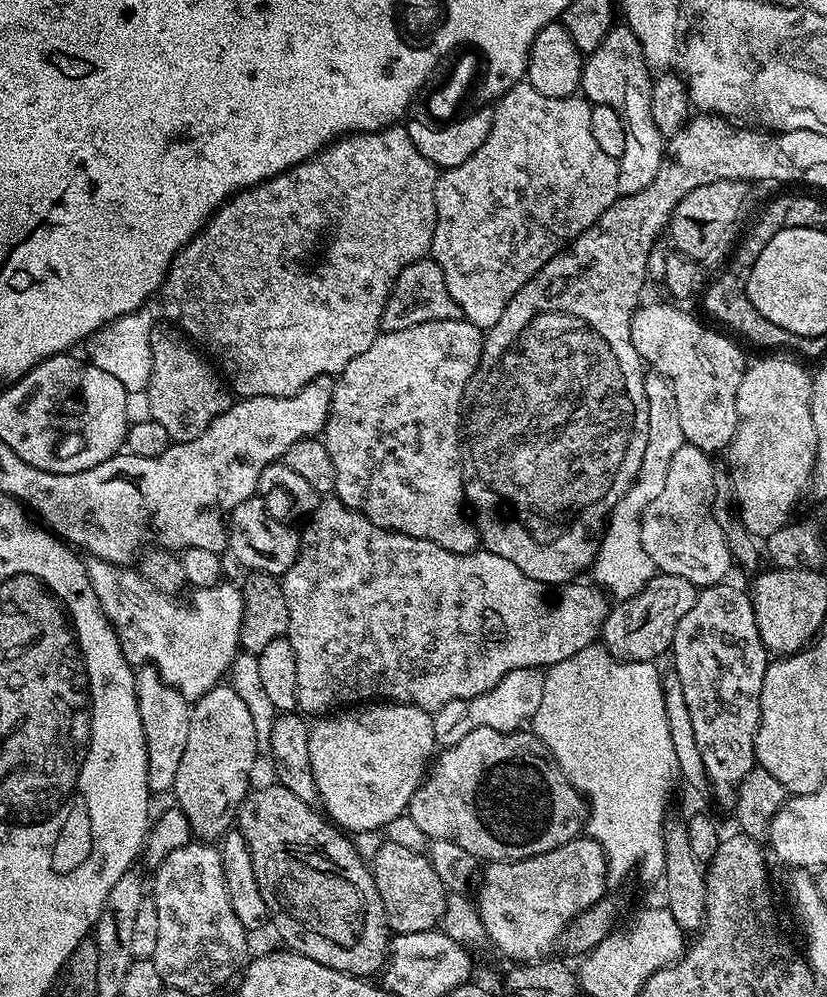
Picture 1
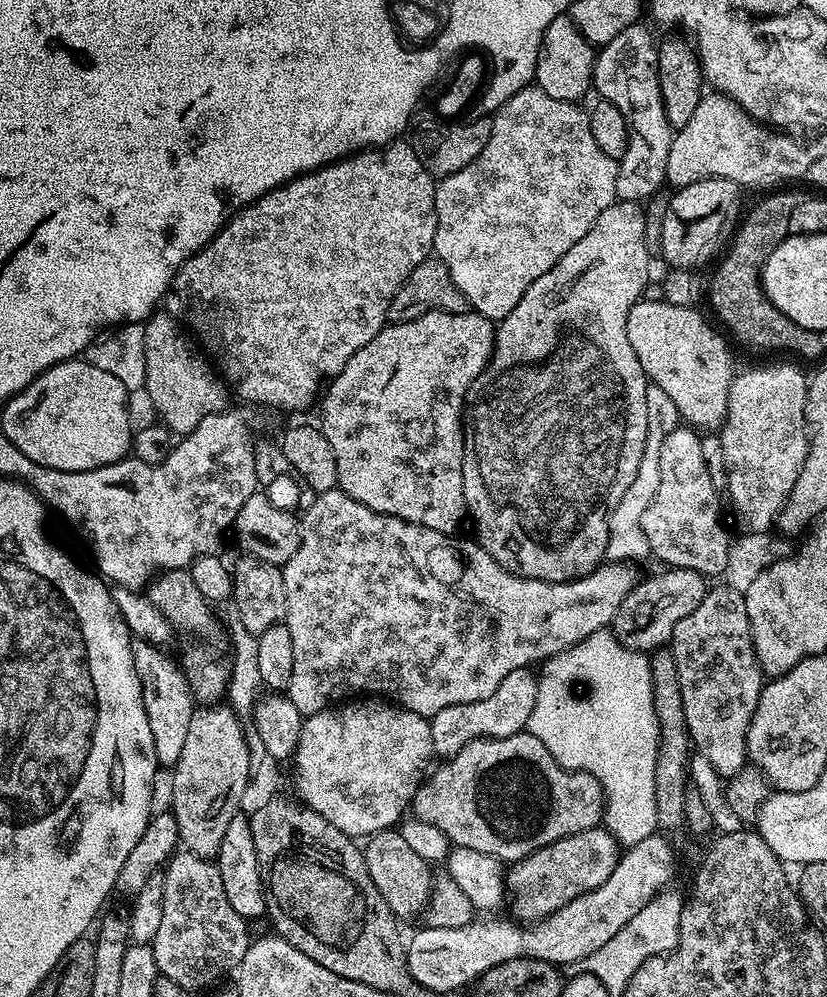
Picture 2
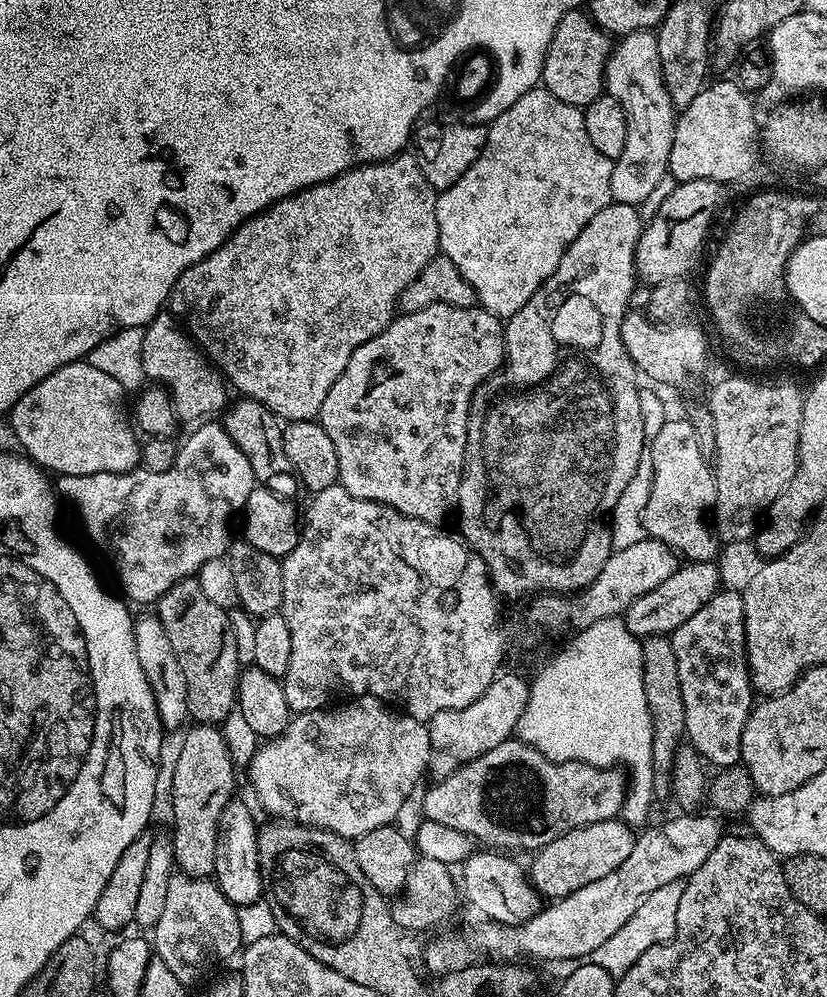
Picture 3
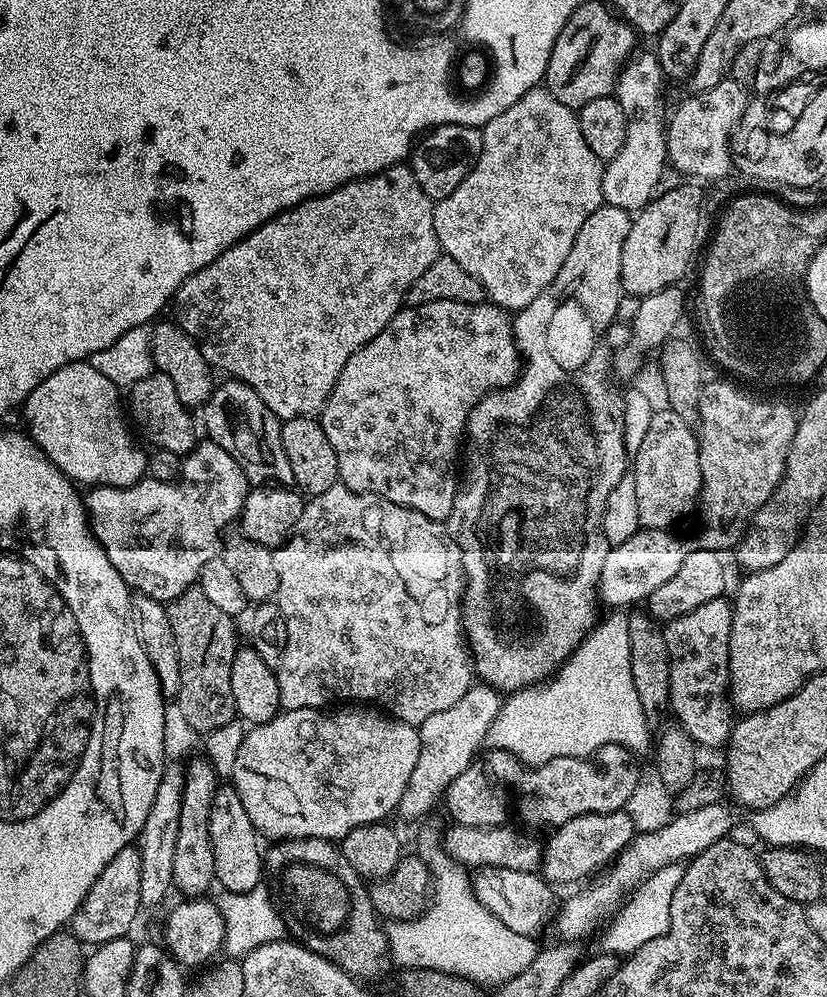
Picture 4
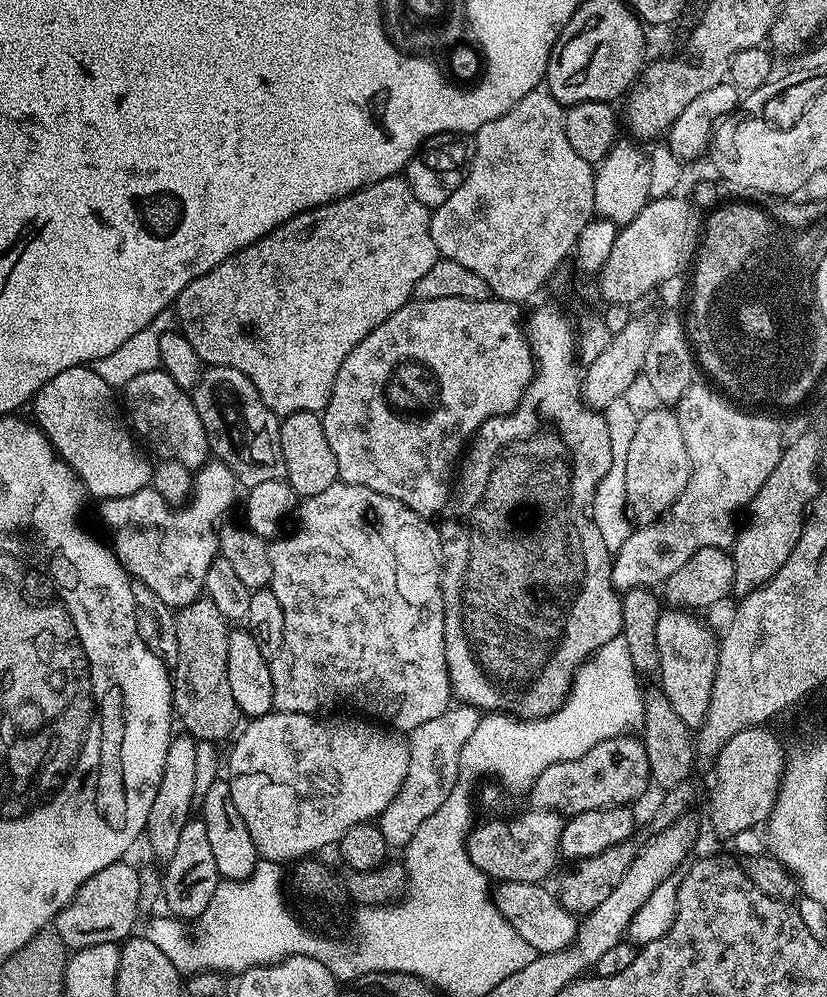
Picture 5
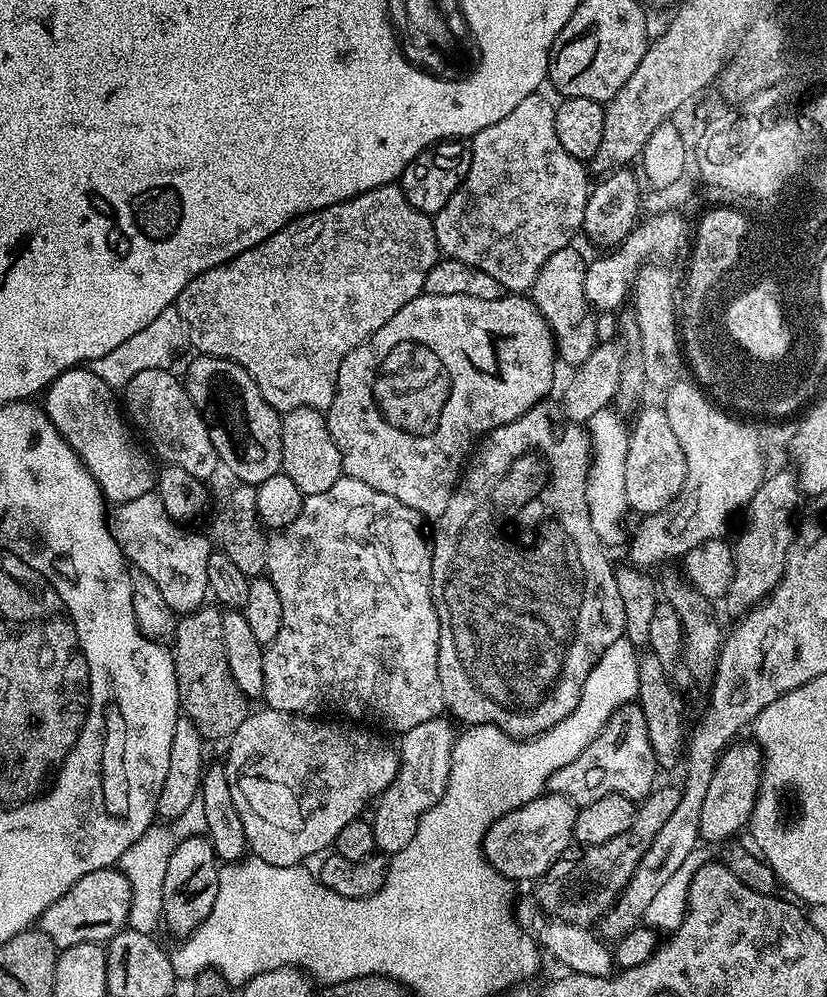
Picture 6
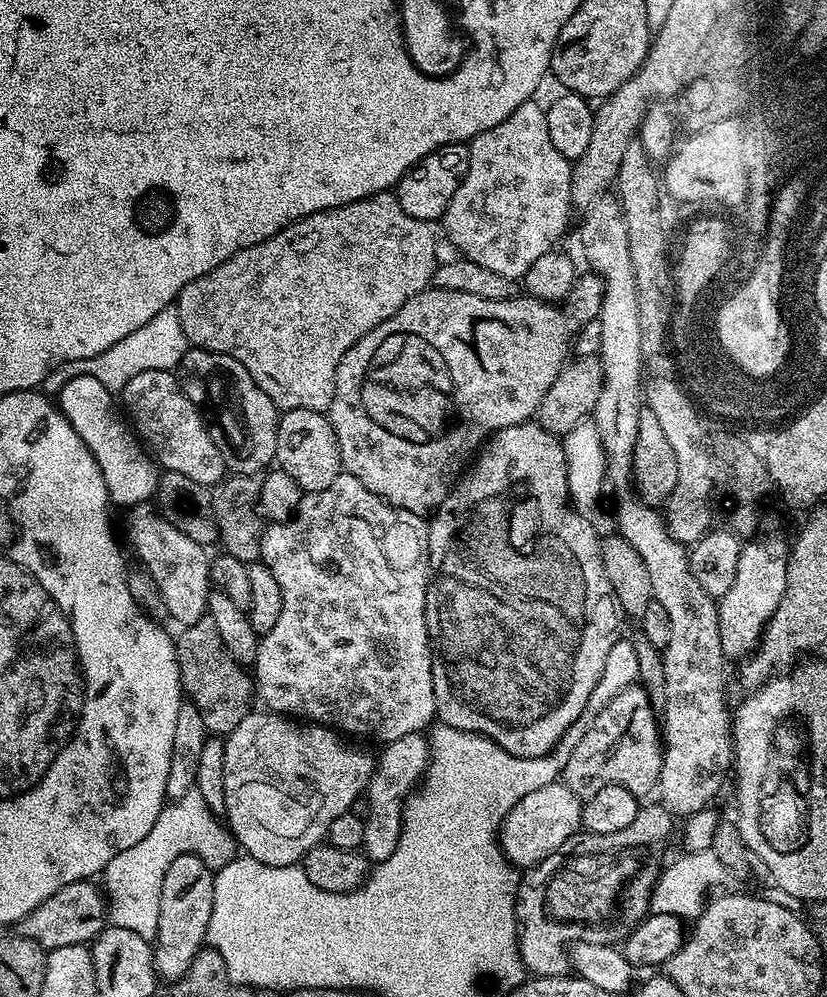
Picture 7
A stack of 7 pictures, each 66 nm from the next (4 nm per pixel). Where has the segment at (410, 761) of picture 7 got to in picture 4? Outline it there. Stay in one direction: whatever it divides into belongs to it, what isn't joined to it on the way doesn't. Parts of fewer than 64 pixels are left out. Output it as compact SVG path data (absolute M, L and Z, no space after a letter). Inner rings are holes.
M480 682L454 706L450 706L450 710L430 714L426 722L419 724L418 763L414 766L414 774L410 776L410 782L406 786L406 794L402 794L400 799L399 815L404 815L408 820L416 820L419 816L426 815L435 804L439 805L443 801L450 782L454 782L454 778L458 778L462 770L472 765L478 753L485 747L488 731L494 718L498 718L501 703L501 693Z

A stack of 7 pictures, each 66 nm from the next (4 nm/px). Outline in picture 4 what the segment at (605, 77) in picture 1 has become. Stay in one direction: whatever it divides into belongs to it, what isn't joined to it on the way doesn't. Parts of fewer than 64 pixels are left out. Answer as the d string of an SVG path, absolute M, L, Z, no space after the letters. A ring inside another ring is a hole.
M655 51L639 52L629 59L616 79L614 95L628 114L626 142L615 158L605 163L602 174L604 204L624 208L629 214L639 212L654 199L658 178L668 164L666 112L665 116L663 112L666 77Z

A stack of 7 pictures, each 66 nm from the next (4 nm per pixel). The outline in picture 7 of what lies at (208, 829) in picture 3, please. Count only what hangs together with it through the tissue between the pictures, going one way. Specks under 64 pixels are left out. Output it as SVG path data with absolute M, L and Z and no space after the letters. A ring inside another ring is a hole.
M182 854L170 862L166 878L162 878L162 894L158 902L158 934L154 941L152 962L161 981L183 981L190 962L205 947L207 927L214 910L214 872L194 854Z

